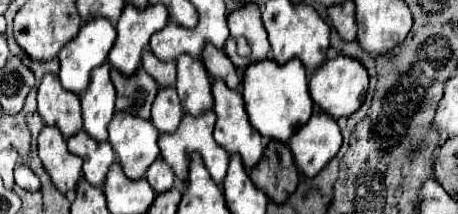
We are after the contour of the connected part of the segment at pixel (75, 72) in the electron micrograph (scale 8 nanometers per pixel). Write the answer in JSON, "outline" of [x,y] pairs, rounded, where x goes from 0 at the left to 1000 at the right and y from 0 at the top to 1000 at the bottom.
{"outline":[[[212,79],[212,89],[199,89],[194,107],[186,107],[177,126],[177,145],[168,154],[168,173],[159,173],[129,248],[129,285],[133,285],[129,379],[133,379],[133,397],[159,435],[181,435],[194,397],[199,322],[207,322],[234,285],[247,192],[251,192],[251,126],[247,126],[247,107],[238,107],[238,89]]]}

